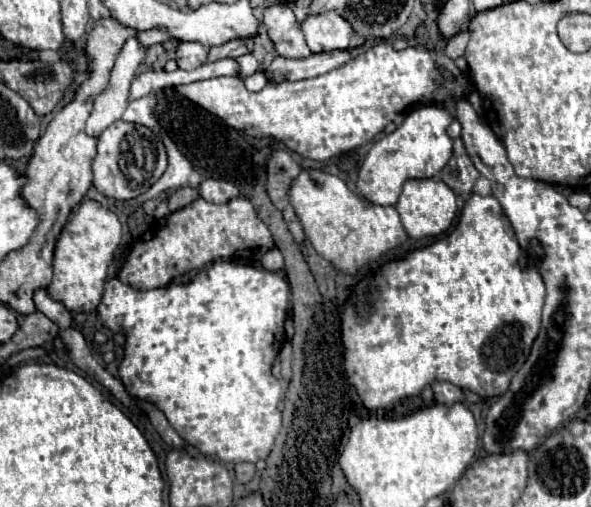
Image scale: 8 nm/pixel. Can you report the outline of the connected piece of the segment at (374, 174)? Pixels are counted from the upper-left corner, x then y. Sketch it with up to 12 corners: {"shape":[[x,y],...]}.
{"shape":[[415,107],[369,149],[359,197],[395,205],[451,159],[453,117]]}

